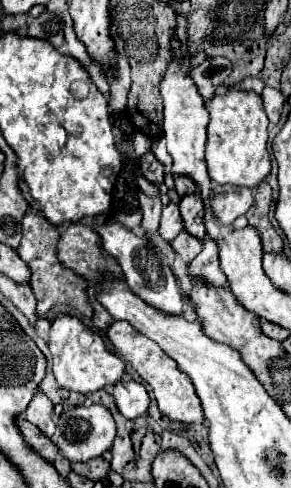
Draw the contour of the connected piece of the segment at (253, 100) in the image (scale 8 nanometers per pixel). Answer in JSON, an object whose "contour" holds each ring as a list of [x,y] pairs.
{"contour":[[[236,87],[216,93],[206,101],[210,113],[206,163],[208,175],[216,183],[230,183],[238,187],[256,187],[270,173],[268,155],[268,117],[262,107],[262,97],[254,91],[240,91]]]}

